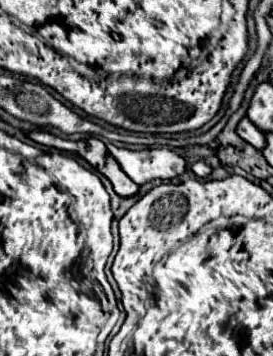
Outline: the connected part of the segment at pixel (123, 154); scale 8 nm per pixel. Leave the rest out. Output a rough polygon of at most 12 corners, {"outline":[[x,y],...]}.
{"outline":[[106,143],[138,185],[186,171],[170,149],[130,151]]}

